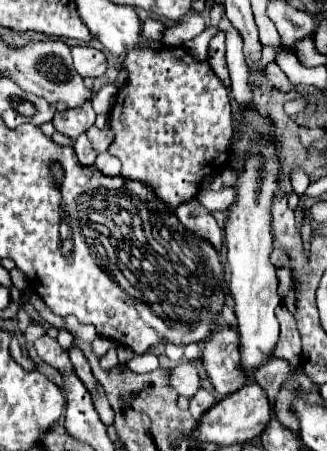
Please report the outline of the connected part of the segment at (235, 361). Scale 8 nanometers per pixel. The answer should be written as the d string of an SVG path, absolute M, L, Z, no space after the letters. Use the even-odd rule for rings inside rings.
M219 325L207 343L203 343L201 365L213 381L219 395L231 395L247 383L247 375L239 371L239 333Z

